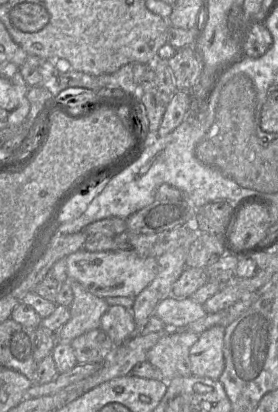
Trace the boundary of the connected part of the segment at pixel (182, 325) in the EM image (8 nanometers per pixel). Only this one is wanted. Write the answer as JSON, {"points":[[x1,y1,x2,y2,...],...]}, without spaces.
{"points":[[169,296,155,307,154,314,163,321,167,329,185,329,207,312,203,305,191,298]]}

